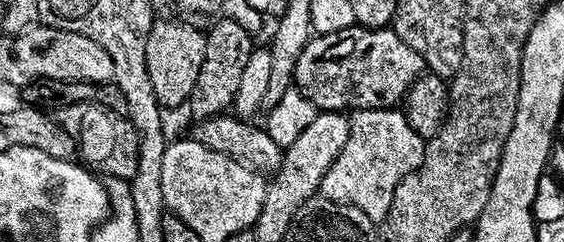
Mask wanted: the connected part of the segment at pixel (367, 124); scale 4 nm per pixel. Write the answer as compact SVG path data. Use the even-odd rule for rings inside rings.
M399 109L356 111L350 121L349 145L325 177L321 195L341 207L365 213L379 225L389 217L399 186L423 168L427 143L413 131L406 114Z

